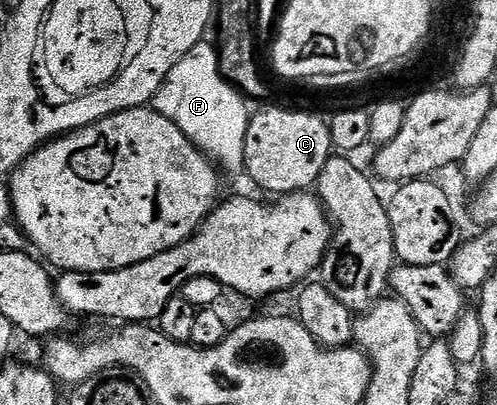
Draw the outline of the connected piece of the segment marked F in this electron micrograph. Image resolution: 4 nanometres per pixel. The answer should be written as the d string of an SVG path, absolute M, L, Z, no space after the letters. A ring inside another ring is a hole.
M203 41L188 49L188 53L172 65L172 73L164 77L164 85L155 93L152 106L177 125L180 133L192 140L225 174L227 171L241 176L246 169L244 141L252 114L245 102L242 92L222 75L217 46Z

